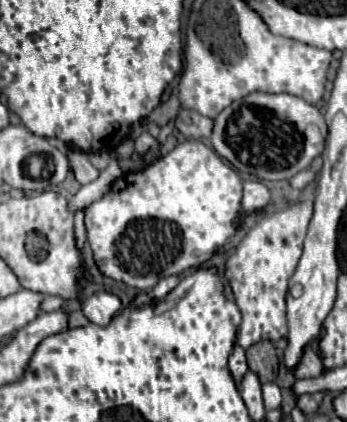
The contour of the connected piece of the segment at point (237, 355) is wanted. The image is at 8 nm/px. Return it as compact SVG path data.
M235 346L231 356L229 356L229 370L235 378L235 382L239 384L247 372L247 360L245 360L245 350L241 346Z

